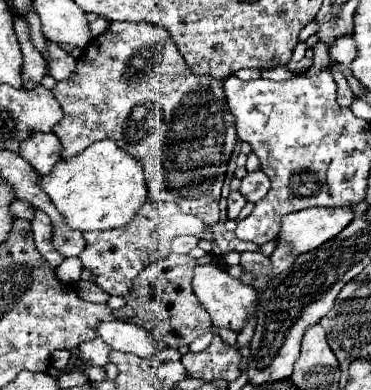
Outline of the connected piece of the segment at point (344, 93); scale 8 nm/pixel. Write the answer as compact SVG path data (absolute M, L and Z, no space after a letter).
M332 71L332 75L337 84L338 105L340 105L340 107L348 107L348 105L350 105L350 101L352 101L352 97L354 97L354 93L352 93L352 89L348 87L348 83L346 83L346 77L344 77L342 73L338 71Z

